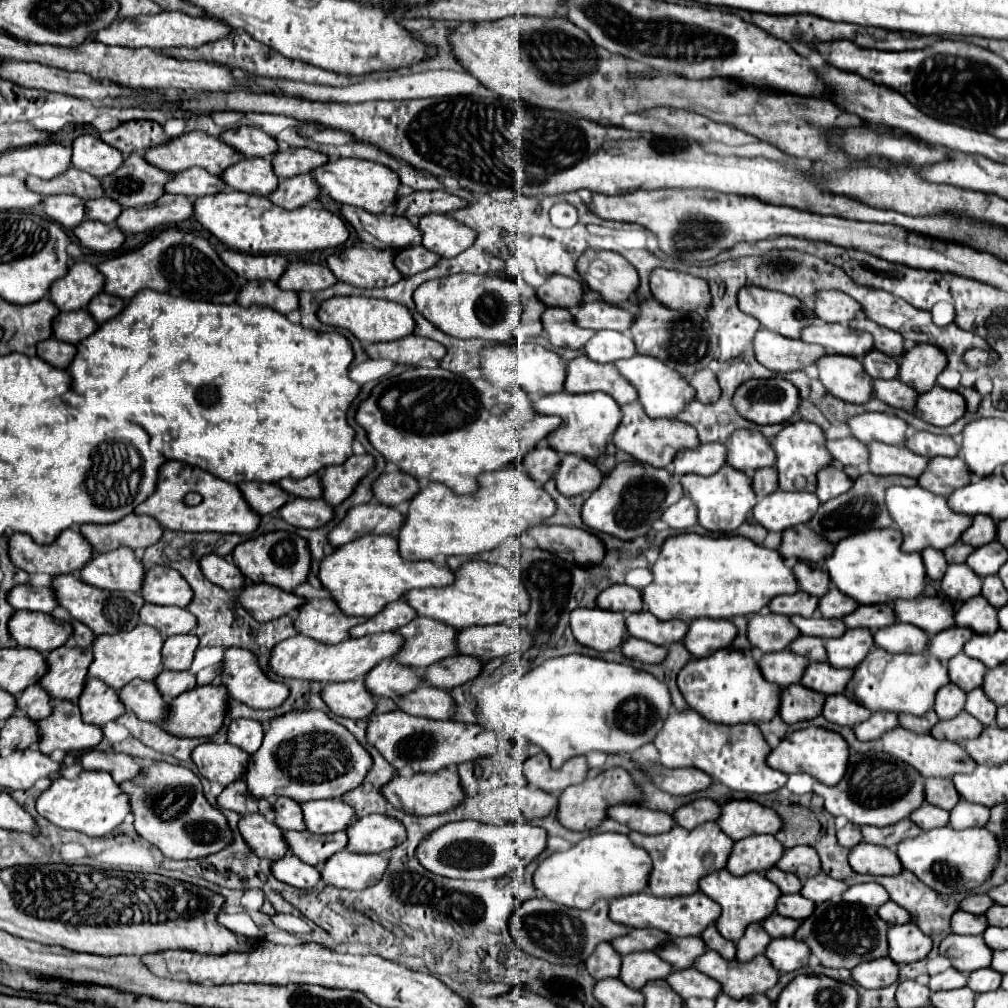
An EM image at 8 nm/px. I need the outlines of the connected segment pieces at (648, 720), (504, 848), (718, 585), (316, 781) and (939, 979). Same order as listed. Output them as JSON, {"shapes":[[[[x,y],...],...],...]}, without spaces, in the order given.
{"shapes":[[[[589,655],[553,657],[525,675],[511,671],[497,683],[485,687],[475,697],[475,703],[485,729],[505,735],[507,739],[525,737],[529,743],[539,745],[551,757],[553,769],[561,767],[567,759],[587,755],[589,751],[633,753],[657,737],[657,731],[661,731],[665,723],[665,715],[671,711],[671,695],[665,683],[631,665],[609,663]]],[[[455,821],[427,835],[417,847],[419,863],[441,877],[451,879],[499,879],[515,869],[525,869],[547,847],[547,831],[535,825],[485,825],[479,821]]],[[[681,533],[669,537],[653,565],[653,583],[643,589],[643,601],[657,619],[693,621],[699,617],[733,619],[737,615],[759,613],[769,599],[797,593],[793,569],[785,565],[779,551],[767,549],[741,535],[697,535]]],[[[295,711],[277,717],[265,731],[263,745],[251,755],[247,767],[247,787],[257,797],[289,797],[297,803],[315,799],[339,799],[351,789],[361,787],[361,781],[373,765],[371,755],[323,711]]],[[[947,969],[939,975],[933,975],[929,981],[931,991],[949,991],[949,989],[961,989],[967,985],[967,975],[957,969]]]]}

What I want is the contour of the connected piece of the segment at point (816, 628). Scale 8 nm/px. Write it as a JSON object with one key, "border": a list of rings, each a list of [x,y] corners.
{"border":[[[791,617],[793,625],[803,633],[811,637],[821,637],[821,639],[831,639],[831,637],[841,637],[847,627],[841,619],[825,619],[825,617]]]}

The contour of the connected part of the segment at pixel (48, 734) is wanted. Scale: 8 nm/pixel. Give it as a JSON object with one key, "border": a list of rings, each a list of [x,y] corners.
{"border":[[[53,701],[53,713],[49,719],[41,719],[41,743],[39,749],[45,755],[51,755],[55,749],[61,751],[91,751],[95,749],[101,739],[101,727],[87,725],[81,719],[81,711],[73,701]]]}

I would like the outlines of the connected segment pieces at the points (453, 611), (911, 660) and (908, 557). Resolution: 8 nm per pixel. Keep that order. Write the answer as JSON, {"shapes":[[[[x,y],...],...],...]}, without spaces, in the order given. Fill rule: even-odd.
{"shapes":[[[[485,561],[463,563],[463,567],[459,571],[455,571],[455,583],[449,587],[413,589],[405,595],[405,599],[411,607],[415,607],[415,611],[419,615],[449,623],[455,629],[465,629],[465,627],[473,627],[473,625],[499,625],[499,623],[505,623],[509,619],[519,619],[521,615],[525,615],[525,611],[529,611],[529,593],[525,591],[525,585],[521,583],[521,579],[517,575],[509,573],[505,567],[491,565]]],[[[875,647],[855,669],[845,695],[871,711],[909,713],[921,717],[927,711],[933,711],[935,693],[945,683],[951,683],[951,679],[939,659],[929,659],[927,655],[889,655],[887,651]]],[[[895,527],[863,531],[835,543],[835,551],[825,559],[831,583],[861,605],[889,603],[897,599],[917,599],[925,591],[925,565],[921,553],[901,551],[901,531]]]]}

